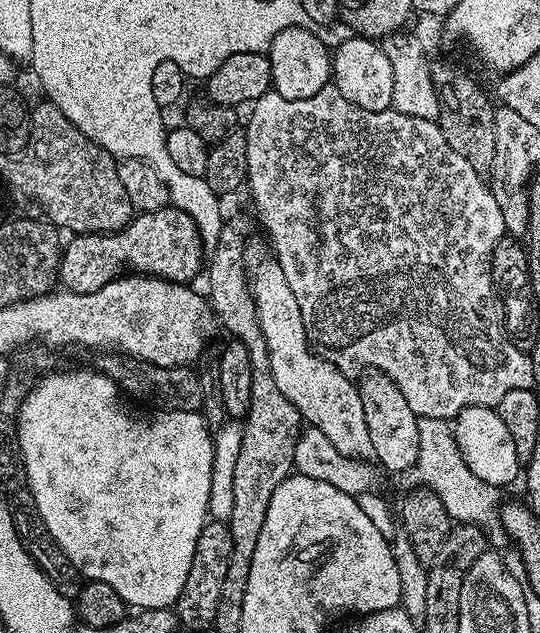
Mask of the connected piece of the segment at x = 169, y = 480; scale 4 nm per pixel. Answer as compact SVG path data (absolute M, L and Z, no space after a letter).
M102 370L95 371L59 371L56 375L40 378L35 386L27 392L19 410L19 444L27 470L27 480L31 486L33 497L37 501L37 509L41 513L41 521L49 529L53 541L61 545L65 557L79 570L84 580L104 583L121 597L131 609L174 608L179 600L181 589L185 589L185 577L189 577L189 565L193 565L193 553L197 549L197 537L201 537L201 529L209 522L209 485L213 477L213 453L215 440L213 432L207 427L199 411L165 411L152 410L152 415L143 411L134 411L130 407L122 391Z

